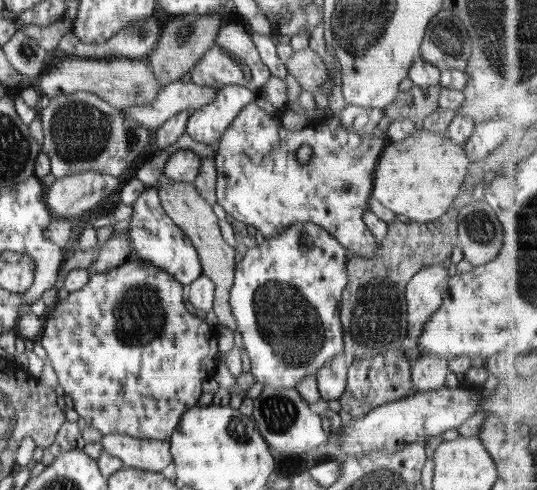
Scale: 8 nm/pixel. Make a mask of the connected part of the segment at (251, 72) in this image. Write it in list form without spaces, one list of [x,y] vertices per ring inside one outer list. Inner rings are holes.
[[[242,22],[221,26],[216,35],[216,43],[190,70],[190,78],[193,83],[217,90],[226,85],[240,85],[256,92],[268,82],[271,75],[270,69],[260,58],[256,45],[252,43],[248,28]]]

